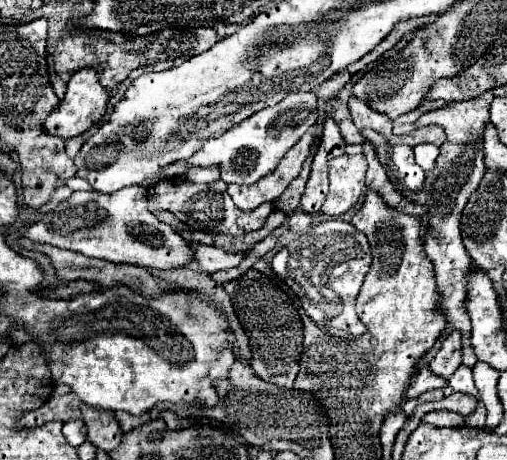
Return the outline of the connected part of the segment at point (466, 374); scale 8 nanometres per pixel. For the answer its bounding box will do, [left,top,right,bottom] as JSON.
[450,365,480,401]

